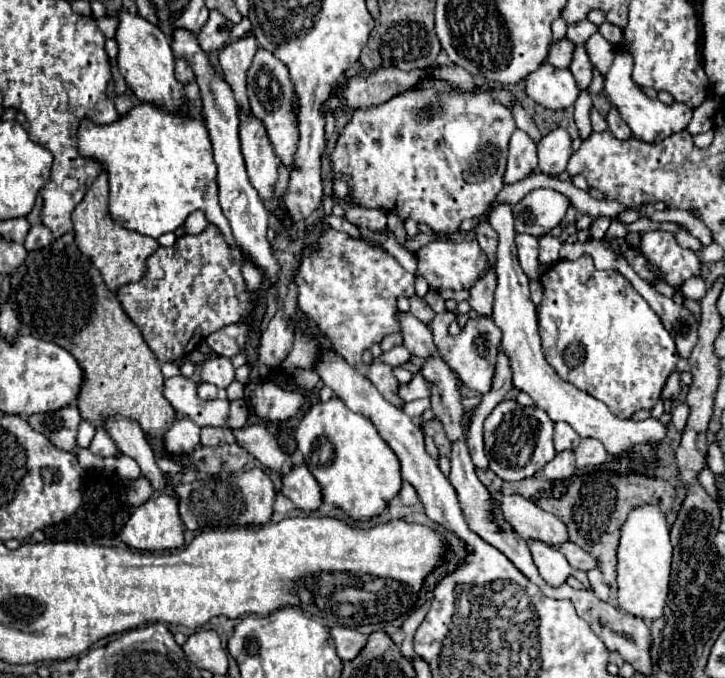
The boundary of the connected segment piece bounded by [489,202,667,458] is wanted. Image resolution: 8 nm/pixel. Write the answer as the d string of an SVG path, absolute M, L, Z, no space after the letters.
M497 204L489 210L489 224L499 236L499 246L497 246L497 262L495 262L495 274L497 274L497 290L495 290L495 304L493 304L493 322L501 328L503 332L503 342L501 350L509 358L509 366L513 370L513 386L521 392L527 392L535 406L545 410L553 422L567 422L573 426L573 430L581 438L597 438L609 456L613 458L623 458L627 456L635 446L641 444L651 444L659 446L667 434L667 426L663 426L657 418L647 418L647 420L619 420L603 402L595 400L587 392L575 388L569 382L563 382L555 370L547 364L543 350L541 350L541 340L537 332L537 314L535 306L529 298L529 278L521 270L519 260L517 260L517 248L515 248L515 228L513 228L513 212L511 204Z

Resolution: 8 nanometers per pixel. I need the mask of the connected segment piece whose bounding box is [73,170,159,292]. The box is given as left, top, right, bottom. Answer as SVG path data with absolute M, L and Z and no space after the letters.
M103 170L93 182L93 186L87 190L85 198L73 210L73 226L77 248L93 260L109 290L115 292L119 286L139 282L143 278L147 270L145 260L159 248L159 242L155 238L143 236L135 230L127 230L121 224L113 222L107 210L107 200L109 200L109 174Z

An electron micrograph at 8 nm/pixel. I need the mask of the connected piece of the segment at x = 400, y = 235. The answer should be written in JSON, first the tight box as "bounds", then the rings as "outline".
{"bounds":[387,214,405,246],"outline":[[[387,214],[387,228],[395,234],[397,242],[403,246],[403,240],[405,240],[405,226],[403,226],[403,220],[397,218],[397,214]]]}

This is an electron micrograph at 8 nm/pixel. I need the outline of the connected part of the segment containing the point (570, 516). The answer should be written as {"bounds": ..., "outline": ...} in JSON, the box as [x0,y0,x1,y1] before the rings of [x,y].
{"bounds":[477,468,675,586],"outline":[[[485,468],[485,470],[477,470],[477,476],[493,492],[499,492],[503,496],[505,494],[521,494],[521,496],[537,502],[537,506],[541,506],[545,512],[557,514],[557,518],[561,518],[561,522],[565,522],[565,526],[567,526],[569,542],[581,546],[597,560],[597,568],[601,570],[603,582],[607,586],[615,586],[619,528],[625,522],[627,514],[641,504],[655,504],[663,512],[669,512],[671,504],[673,504],[673,496],[675,496],[675,488],[667,480],[651,478],[651,476],[643,476],[643,474],[621,474],[615,470],[595,470],[595,472],[581,474],[575,480],[569,480],[565,492],[559,498],[541,494],[541,486],[543,486],[543,482],[547,482],[547,480],[543,480],[541,474],[535,474],[531,478],[519,480],[519,482],[505,482],[505,480],[497,478],[497,474],[493,474],[489,468]]]}

